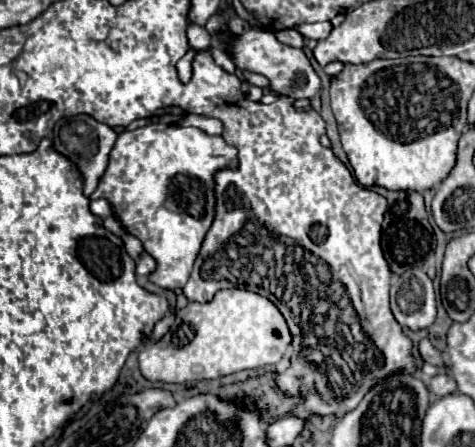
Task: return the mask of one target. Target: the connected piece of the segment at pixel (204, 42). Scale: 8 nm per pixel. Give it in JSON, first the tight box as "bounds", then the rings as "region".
{"bounds":[187,24,211,52],"region":[[[189,24],[187,38],[189,38],[189,46],[195,48],[197,52],[203,52],[203,50],[211,48],[211,36],[209,36],[209,32],[203,26],[199,26],[199,24]]]}

